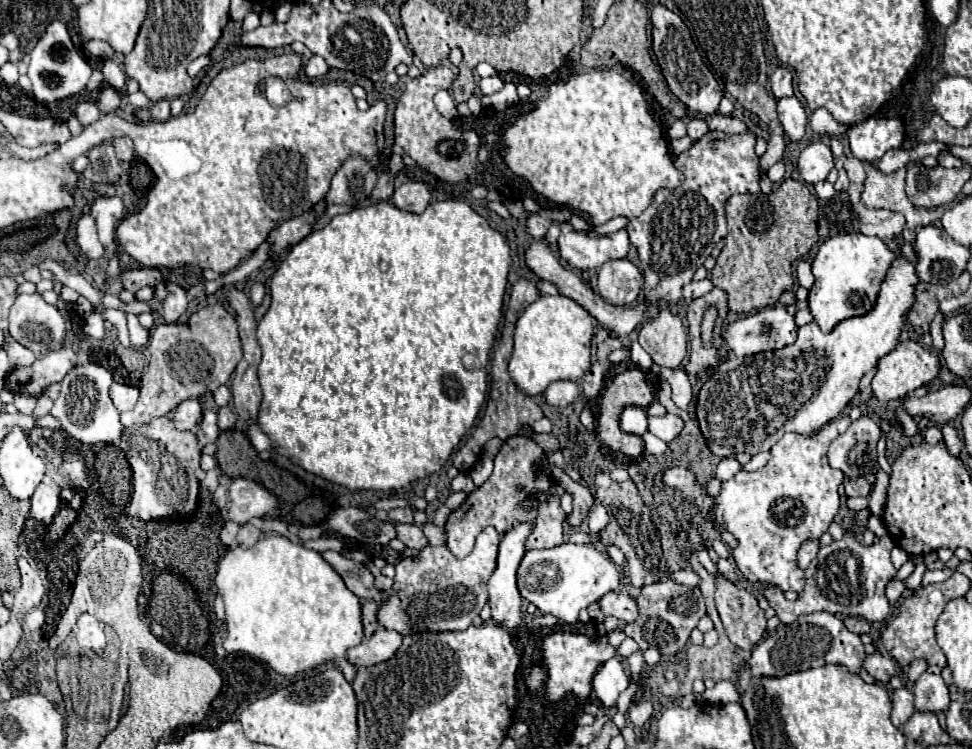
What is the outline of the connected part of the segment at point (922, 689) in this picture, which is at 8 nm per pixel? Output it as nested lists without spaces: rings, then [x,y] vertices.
[[[924,672],[914,684],[916,710],[920,712],[938,712],[946,710],[950,704],[950,692],[944,680],[938,674]]]

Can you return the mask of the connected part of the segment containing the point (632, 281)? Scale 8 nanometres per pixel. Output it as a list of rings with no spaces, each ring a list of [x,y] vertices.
[[[608,260],[598,272],[598,294],[610,304],[632,304],[644,278],[630,260]]]

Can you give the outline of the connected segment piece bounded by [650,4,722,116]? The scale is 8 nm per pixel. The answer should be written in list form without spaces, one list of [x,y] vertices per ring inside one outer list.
[[[656,4],[650,10],[650,20],[652,20],[652,50],[656,54],[660,70],[664,74],[672,94],[678,100],[682,100],[686,104],[686,108],[694,114],[702,114],[702,116],[716,114],[718,104],[722,100],[722,90],[720,90],[718,82],[714,80],[712,72],[702,62],[682,18],[678,14],[674,14],[672,10]]]

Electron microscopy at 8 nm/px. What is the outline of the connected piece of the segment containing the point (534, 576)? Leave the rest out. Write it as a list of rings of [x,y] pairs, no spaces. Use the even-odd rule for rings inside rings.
[[[564,542],[550,550],[528,550],[518,568],[518,590],[542,614],[552,614],[566,624],[578,620],[578,612],[608,592],[620,588],[620,570],[590,544]]]

